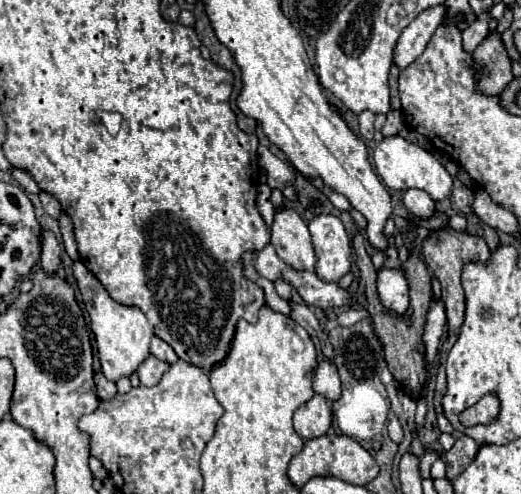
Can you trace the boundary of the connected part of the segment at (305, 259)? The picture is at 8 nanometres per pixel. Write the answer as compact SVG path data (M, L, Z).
M287 204L275 210L271 224L271 244L279 258L297 270L313 270L315 252L303 218Z

